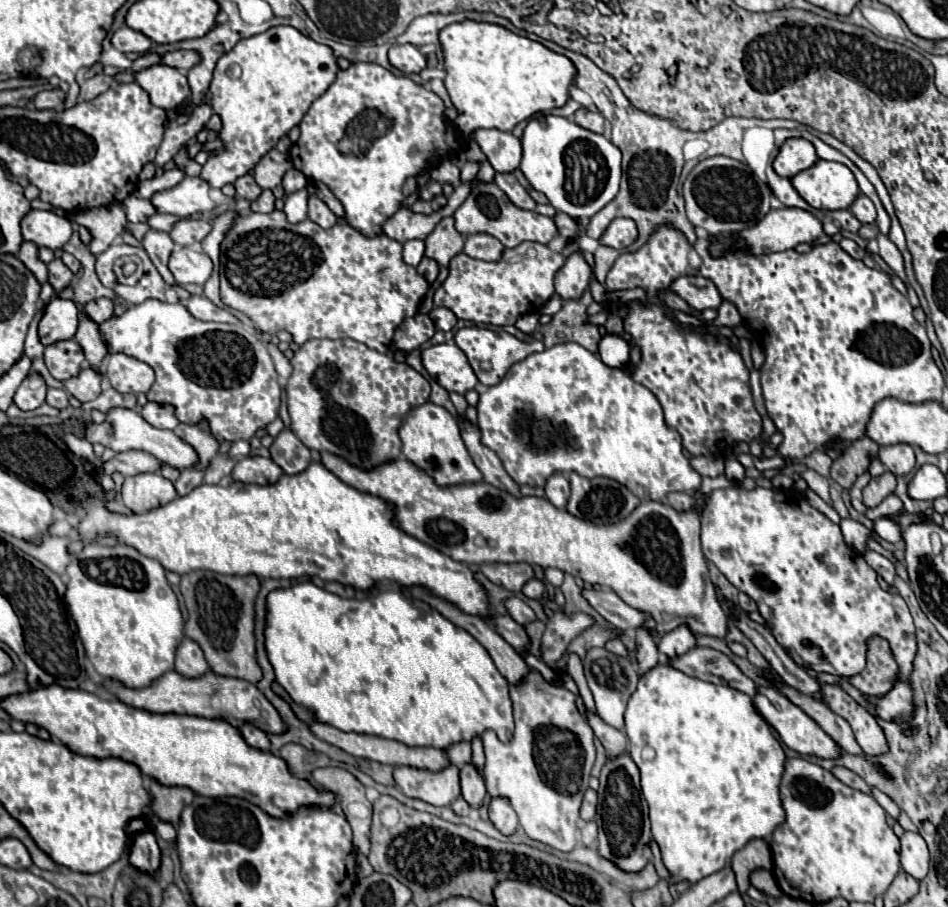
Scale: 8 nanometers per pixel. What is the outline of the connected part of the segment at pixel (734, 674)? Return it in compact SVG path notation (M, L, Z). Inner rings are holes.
M693 647L689 649L689 653L683 653L681 657L669 657L667 665L691 677L733 687L737 691L743 691L749 697L757 693L755 681L743 675L741 669L725 653L711 647Z

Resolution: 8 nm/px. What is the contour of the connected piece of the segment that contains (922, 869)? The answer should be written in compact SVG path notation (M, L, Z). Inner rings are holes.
M905 831L901 837L901 869L918 881L929 871L929 849L919 833Z

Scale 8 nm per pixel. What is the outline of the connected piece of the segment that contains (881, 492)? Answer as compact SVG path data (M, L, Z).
M885 471L881 477L873 477L867 487L863 489L863 503L867 507L875 507L879 505L889 493L893 493L897 487L897 477L893 477L893 473Z

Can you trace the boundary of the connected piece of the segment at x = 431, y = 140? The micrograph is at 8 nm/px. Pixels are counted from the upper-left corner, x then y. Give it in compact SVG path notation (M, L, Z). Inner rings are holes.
M353 63L349 69L337 73L335 83L303 115L299 123L301 137L295 143L297 157L291 163L309 181L323 181L333 191L353 229L375 237L383 233L383 223L401 207L401 189L407 177L417 177L427 161L449 157L459 151L459 147L465 147L465 139L455 133L455 127L443 117L443 111L443 101L409 77L393 75L375 63Z

